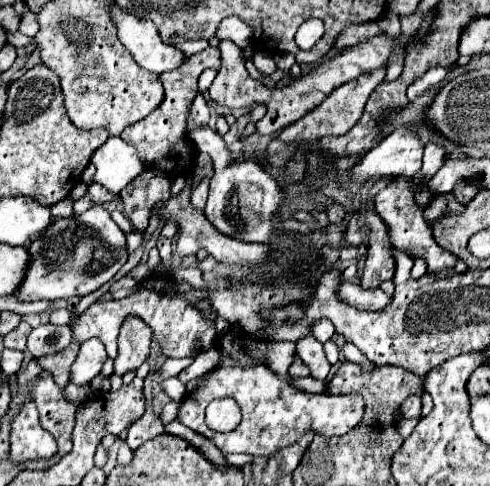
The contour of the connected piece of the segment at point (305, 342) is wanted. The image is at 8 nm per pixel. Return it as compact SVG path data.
M305 337L297 341L297 355L309 367L311 377L327 379L331 365L323 353L323 345L315 337Z

